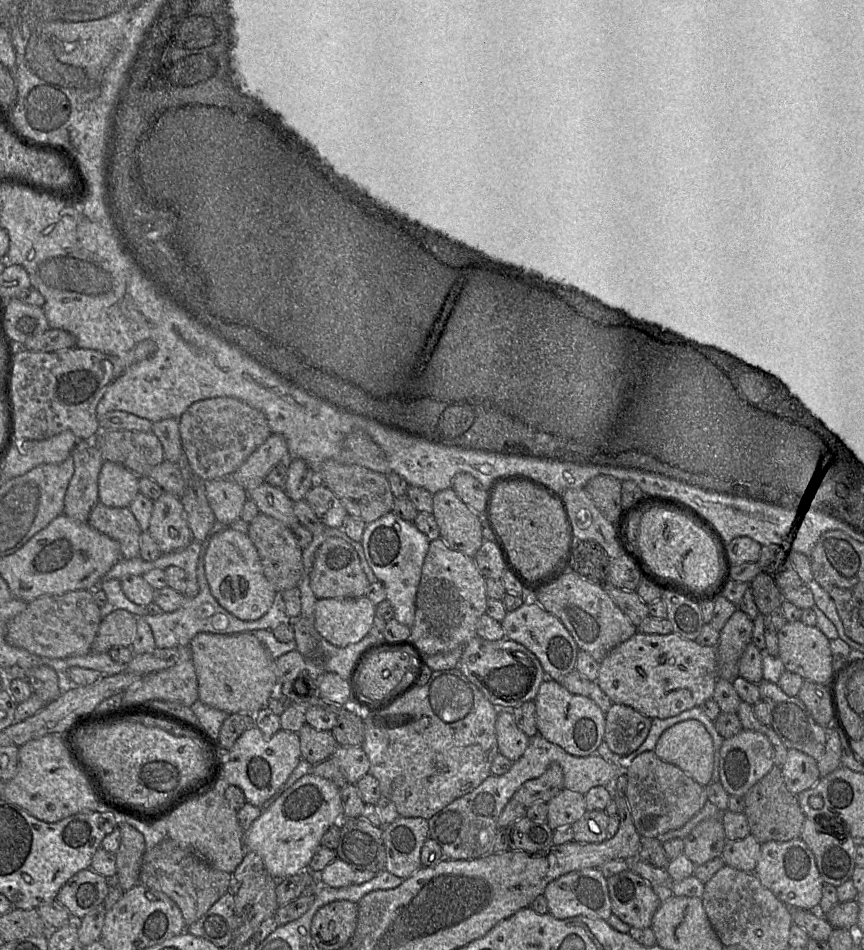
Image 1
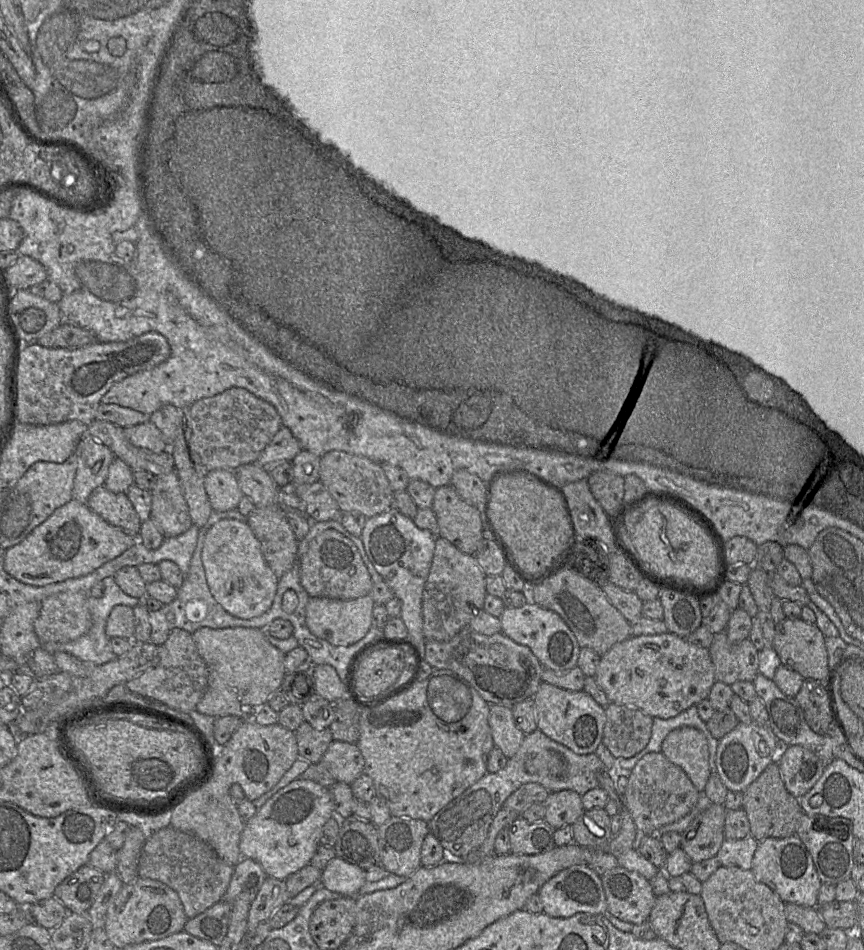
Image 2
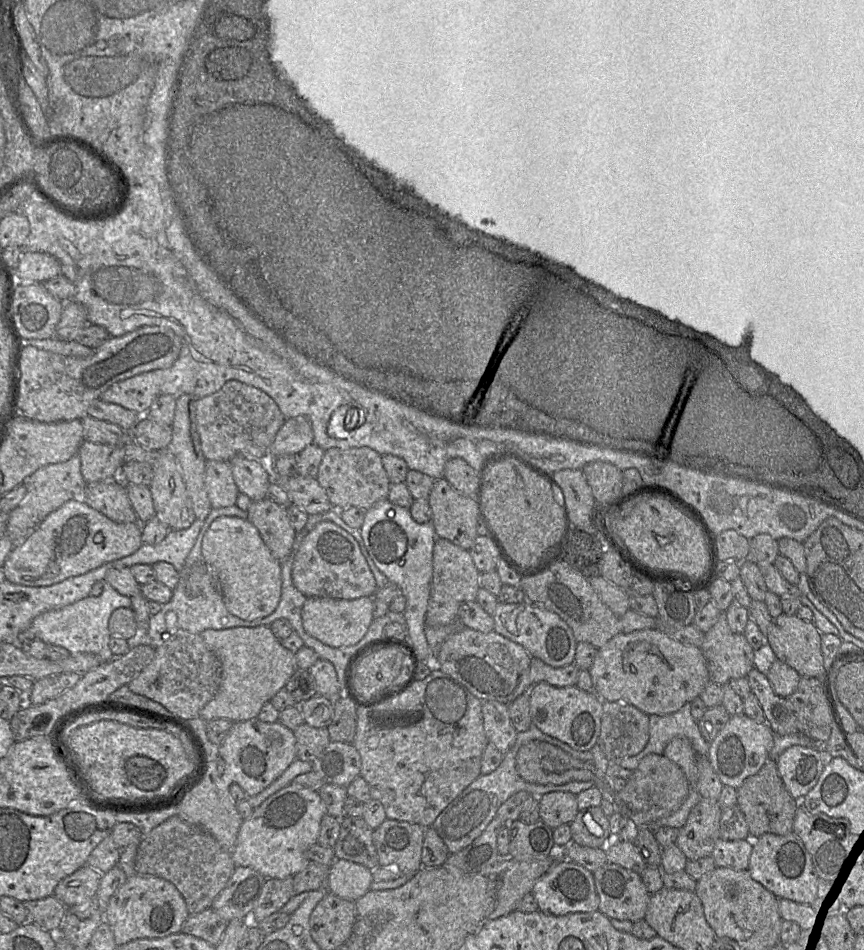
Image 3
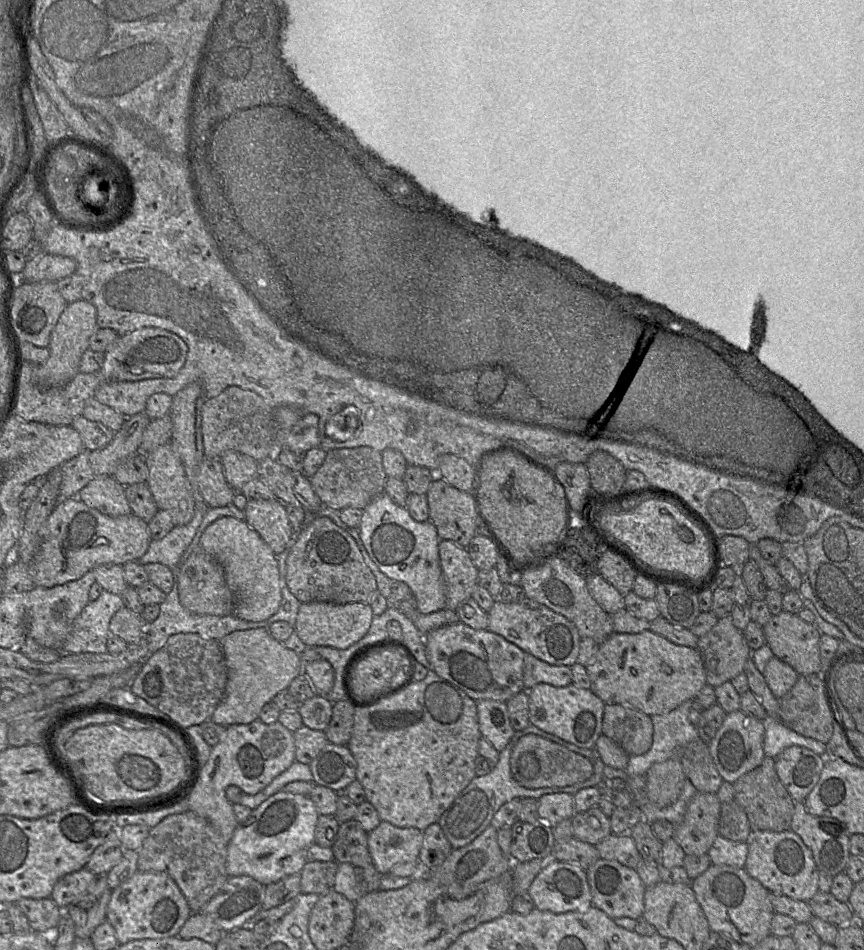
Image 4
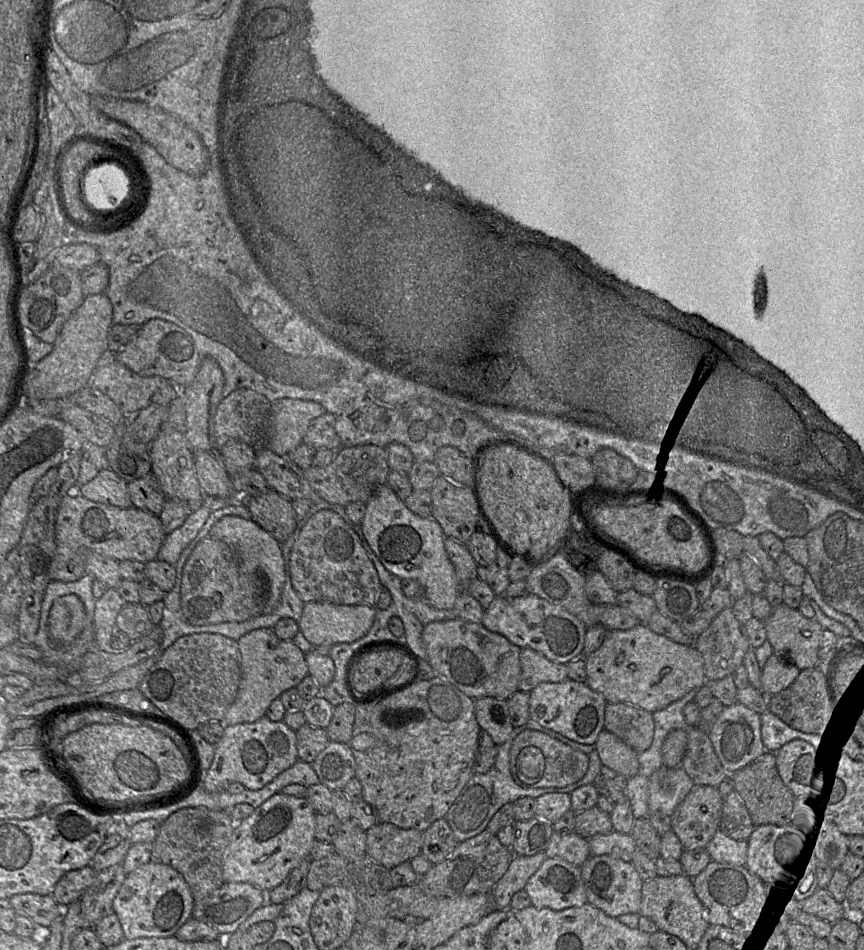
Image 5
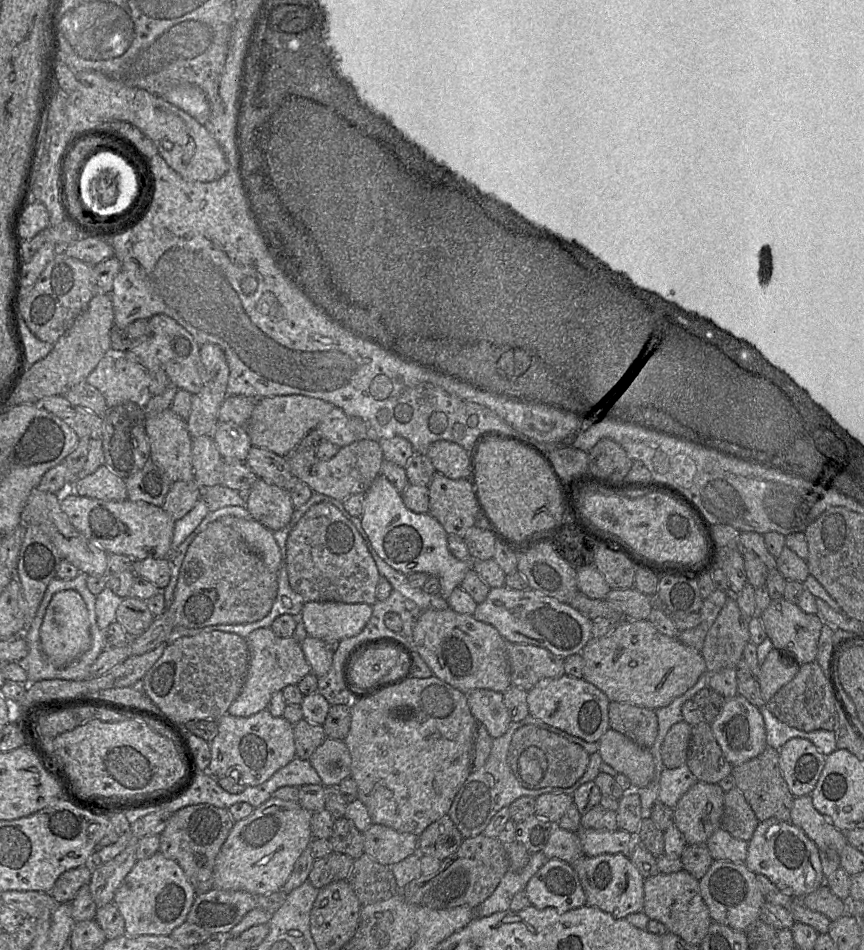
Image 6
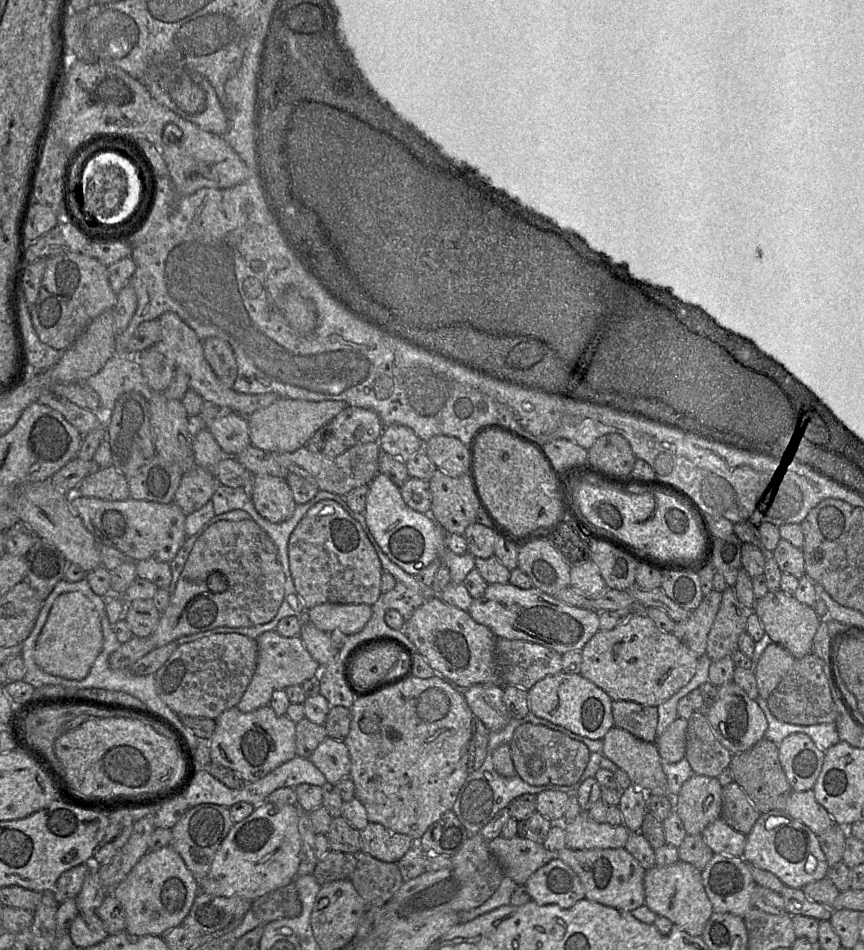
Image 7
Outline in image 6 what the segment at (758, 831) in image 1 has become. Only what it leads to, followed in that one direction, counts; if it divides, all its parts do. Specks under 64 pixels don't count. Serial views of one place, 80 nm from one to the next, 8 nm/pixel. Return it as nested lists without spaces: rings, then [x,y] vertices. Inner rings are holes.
[[[766,746],[758,756],[732,766],[731,774],[735,781],[735,787],[743,794],[759,821],[769,818],[790,821],[794,796],[790,792],[781,773],[779,749]]]

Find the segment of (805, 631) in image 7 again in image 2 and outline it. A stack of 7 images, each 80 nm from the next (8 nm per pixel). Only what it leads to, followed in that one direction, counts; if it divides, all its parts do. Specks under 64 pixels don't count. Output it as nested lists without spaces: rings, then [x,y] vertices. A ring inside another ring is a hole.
[[[786,618],[775,625],[772,648],[777,653],[781,665],[799,673],[804,679],[823,681],[828,673],[828,653],[825,639],[815,624],[808,624],[801,618]]]

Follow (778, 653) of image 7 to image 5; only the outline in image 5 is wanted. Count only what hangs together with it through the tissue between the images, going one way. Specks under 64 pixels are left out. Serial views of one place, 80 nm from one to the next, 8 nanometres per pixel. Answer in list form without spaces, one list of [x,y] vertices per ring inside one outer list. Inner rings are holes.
[[[772,653],[761,669],[761,692],[771,697],[791,685],[800,670],[796,666],[784,666],[780,658]]]

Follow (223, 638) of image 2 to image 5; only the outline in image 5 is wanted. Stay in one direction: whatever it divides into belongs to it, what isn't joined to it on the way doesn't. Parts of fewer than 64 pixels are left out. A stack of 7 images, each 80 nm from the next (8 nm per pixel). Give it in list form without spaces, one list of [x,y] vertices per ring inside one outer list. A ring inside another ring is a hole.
[[[272,628],[252,630],[241,636],[237,643],[240,652],[240,683],[233,703],[224,713],[224,726],[257,721],[265,715],[273,700],[284,691],[296,687],[308,675],[304,653],[292,640],[276,637]]]

